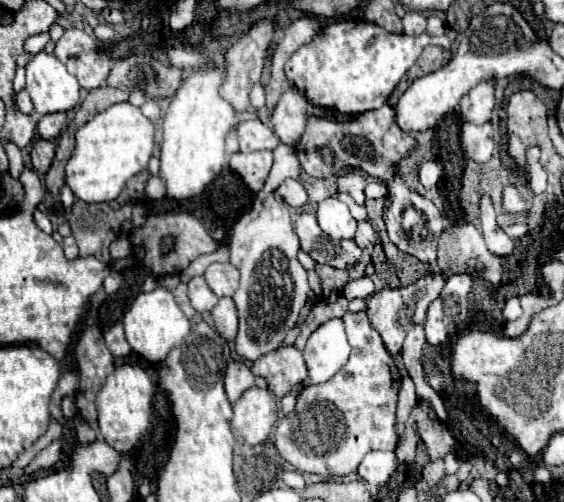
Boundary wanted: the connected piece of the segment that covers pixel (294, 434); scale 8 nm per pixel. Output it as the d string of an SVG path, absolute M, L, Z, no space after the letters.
M365 311L345 313L343 315L349 343L353 347L351 357L345 367L341 367L327 383L309 385L297 395L297 407L293 413L285 415L275 431L275 447L283 459L287 459L295 469L303 473L315 473L321 477L345 477L355 473L361 459L369 449L379 451L395 451L398 435L395 429L395 401L398 401L398 391L401 381L395 373L393 357L387 353L381 335L369 325Z

